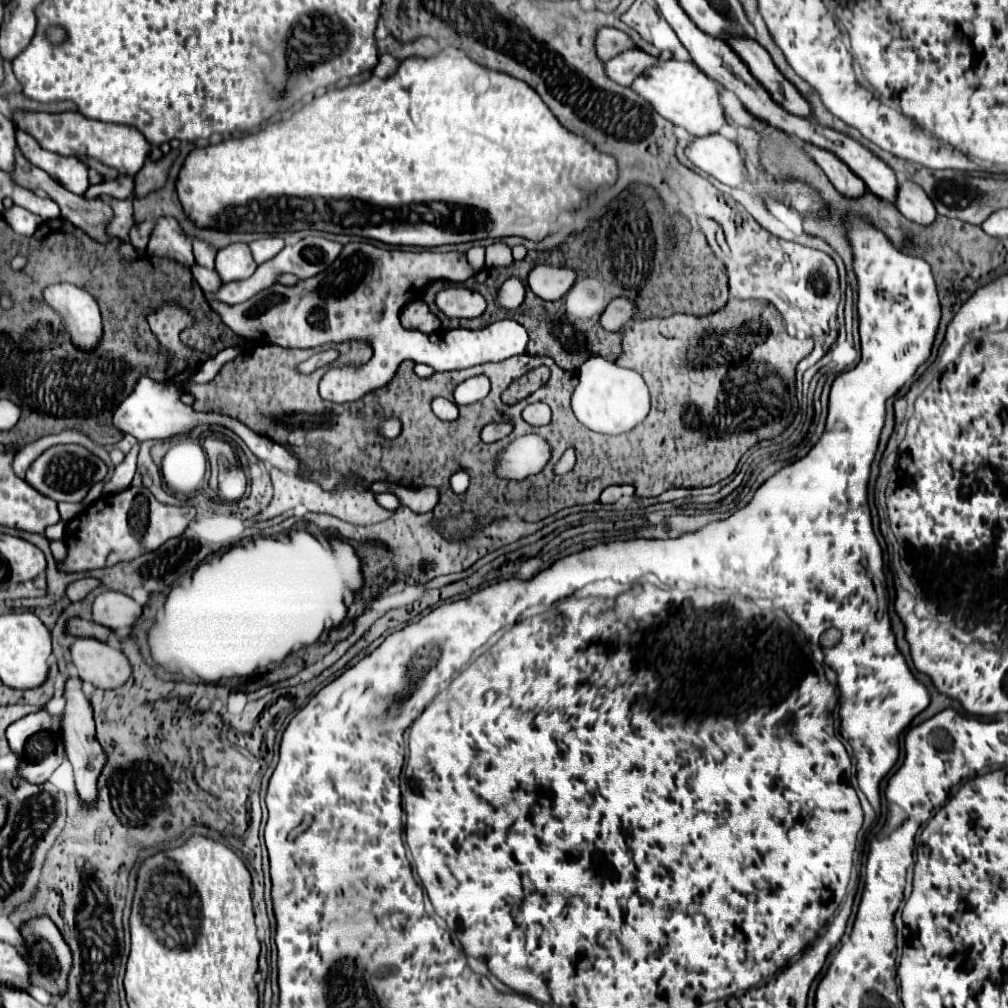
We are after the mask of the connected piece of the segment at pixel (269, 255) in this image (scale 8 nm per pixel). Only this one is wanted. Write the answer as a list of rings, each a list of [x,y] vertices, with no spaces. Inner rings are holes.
[[[268,236],[268,238],[260,238],[248,244],[252,258],[256,264],[264,264],[268,260],[272,260],[282,248],[284,248],[284,240],[278,236]]]

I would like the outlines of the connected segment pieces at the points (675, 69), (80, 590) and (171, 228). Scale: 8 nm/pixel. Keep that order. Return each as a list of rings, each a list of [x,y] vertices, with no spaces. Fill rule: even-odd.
[[[676,58],[658,62],[646,68],[630,86],[638,96],[642,96],[652,108],[676,126],[686,128],[692,136],[714,134],[724,126],[724,110],[718,100],[716,84],[702,74],[692,62],[680,62]]]
[[[80,578],[72,584],[68,584],[66,588],[66,596],[70,598],[70,602],[76,602],[76,600],[82,600],[92,588],[96,588],[100,582],[96,578]]]
[[[162,216],[156,220],[154,230],[150,234],[150,242],[146,248],[148,256],[160,256],[176,260],[178,264],[192,268],[194,266],[194,252],[192,242],[178,224],[176,218]]]

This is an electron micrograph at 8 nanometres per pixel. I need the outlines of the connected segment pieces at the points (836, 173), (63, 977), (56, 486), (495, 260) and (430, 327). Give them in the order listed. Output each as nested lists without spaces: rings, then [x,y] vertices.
[[[802,142],[802,148],[826,172],[830,182],[834,186],[838,186],[838,192],[842,192],[844,196],[850,196],[850,198],[862,196],[866,192],[866,184],[836,154],[832,154],[830,150],[818,148],[818,146],[810,144],[810,142]]]
[[[38,916],[22,924],[22,936],[30,958],[30,986],[38,986],[50,996],[64,996],[68,992],[68,976],[72,970],[72,952],[60,930],[54,926],[50,916]]]
[[[54,446],[50,450],[46,450],[26,472],[26,482],[30,482],[38,492],[42,492],[44,496],[56,500],[56,502],[78,502],[82,500],[90,486],[94,486],[96,482],[104,480],[104,476],[108,474],[108,468],[104,466],[104,462],[100,458],[96,458],[94,454],[90,454],[86,448],[82,446]]]
[[[496,242],[486,246],[486,268],[508,268],[512,262],[512,252],[506,244]]]
[[[414,300],[414,302],[406,304],[406,308],[404,308],[402,326],[408,330],[420,330],[420,332],[432,334],[440,328],[440,320],[436,314],[430,312],[430,308],[424,300]]]

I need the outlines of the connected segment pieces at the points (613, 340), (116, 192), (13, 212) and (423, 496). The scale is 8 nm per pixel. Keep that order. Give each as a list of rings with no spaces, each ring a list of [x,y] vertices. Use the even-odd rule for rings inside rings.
[[[526,288],[526,298],[524,304],[518,310],[502,310],[494,304],[490,304],[486,308],[486,312],[478,318],[470,318],[470,320],[456,320],[456,318],[448,318],[446,314],[438,314],[442,320],[442,328],[450,330],[450,328],[470,328],[470,330],[480,330],[486,324],[492,324],[496,320],[502,318],[512,318],[518,324],[522,324],[528,334],[530,334],[530,342],[528,342],[528,354],[534,356],[550,356],[554,358],[554,362],[562,368],[562,370],[578,370],[588,358],[592,356],[602,356],[608,358],[610,362],[616,362],[622,354],[622,336],[618,332],[610,332],[610,336],[606,336],[606,330],[600,326],[600,320],[594,316],[590,320],[580,320],[574,318],[566,312],[564,308],[564,300],[556,300],[556,302],[544,302],[542,298],[538,298],[530,288]]]
[[[118,176],[116,180],[106,180],[86,190],[86,196],[100,196],[100,194],[110,194],[120,200],[134,198],[134,176]]]
[[[12,206],[10,210],[6,210],[4,218],[10,224],[10,228],[20,236],[32,236],[36,232],[38,224],[42,222],[40,216],[28,212],[26,208],[20,208],[20,206]]]
[[[376,482],[370,488],[372,492],[394,492],[402,506],[408,506],[414,512],[430,512],[434,510],[438,502],[438,490],[436,488],[404,488],[398,484],[388,484],[388,482]]]

